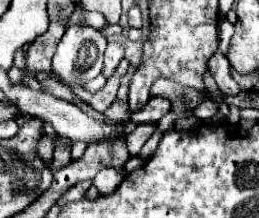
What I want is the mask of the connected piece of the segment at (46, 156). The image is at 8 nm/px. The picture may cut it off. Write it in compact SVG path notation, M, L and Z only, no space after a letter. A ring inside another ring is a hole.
M42 132L40 140L38 140L36 154L38 154L38 158L40 158L48 168L52 166L52 160L54 160L54 142L52 142L52 136L48 136L46 132Z

